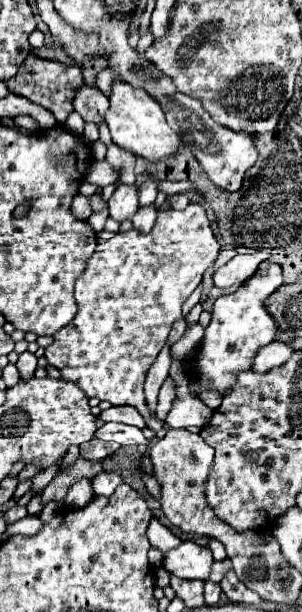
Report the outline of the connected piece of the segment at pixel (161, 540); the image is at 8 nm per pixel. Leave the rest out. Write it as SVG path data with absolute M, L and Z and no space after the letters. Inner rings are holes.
M151 517L151 523L149 523L149 527L147 527L147 537L149 537L151 547L159 549L161 553L167 553L167 551L175 549L175 547L181 543L181 539L175 537L175 535L173 535L165 525L161 525L161 521L155 519L155 517Z

